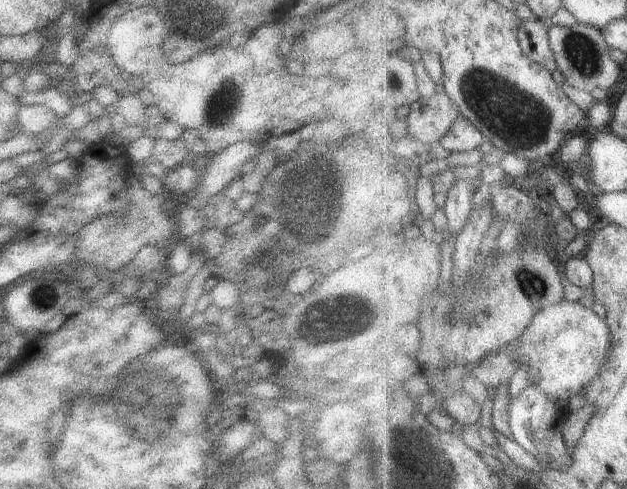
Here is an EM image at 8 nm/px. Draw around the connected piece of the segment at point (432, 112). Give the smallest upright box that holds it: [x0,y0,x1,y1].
[403,90,461,145]

